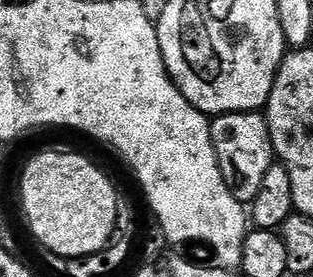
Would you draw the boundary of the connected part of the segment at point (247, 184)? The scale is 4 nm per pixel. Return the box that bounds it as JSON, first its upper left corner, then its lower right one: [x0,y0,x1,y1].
[211,111,276,203]

